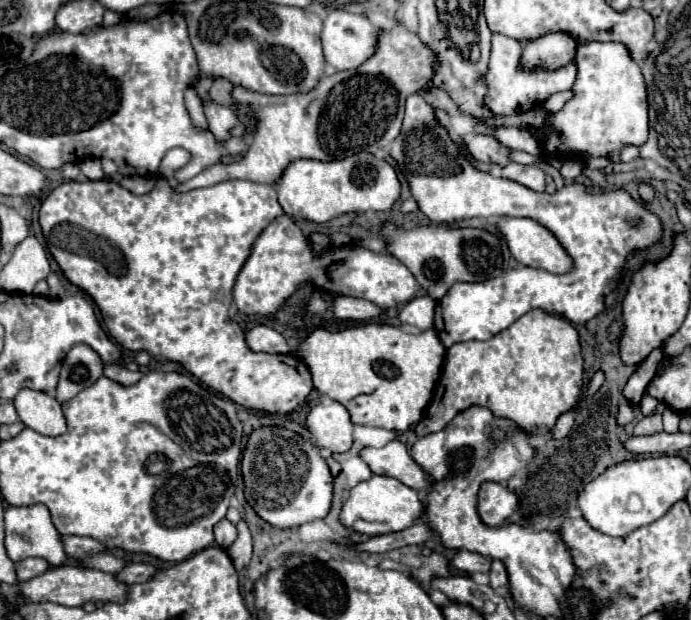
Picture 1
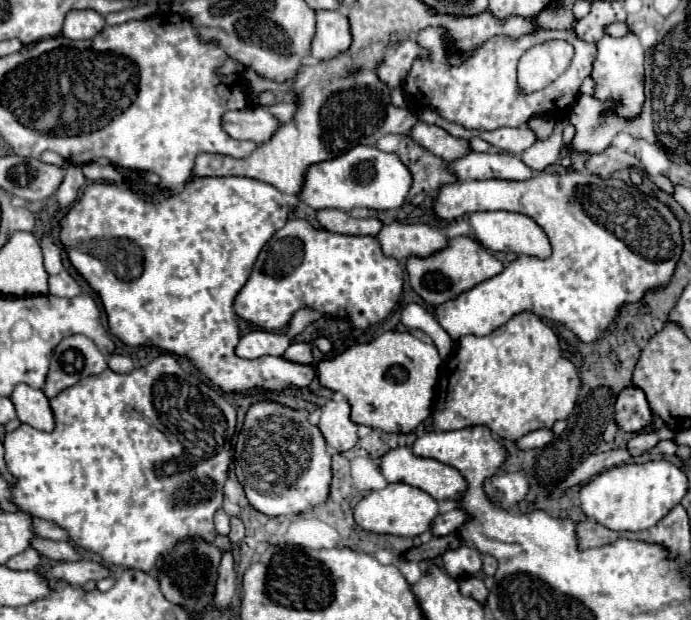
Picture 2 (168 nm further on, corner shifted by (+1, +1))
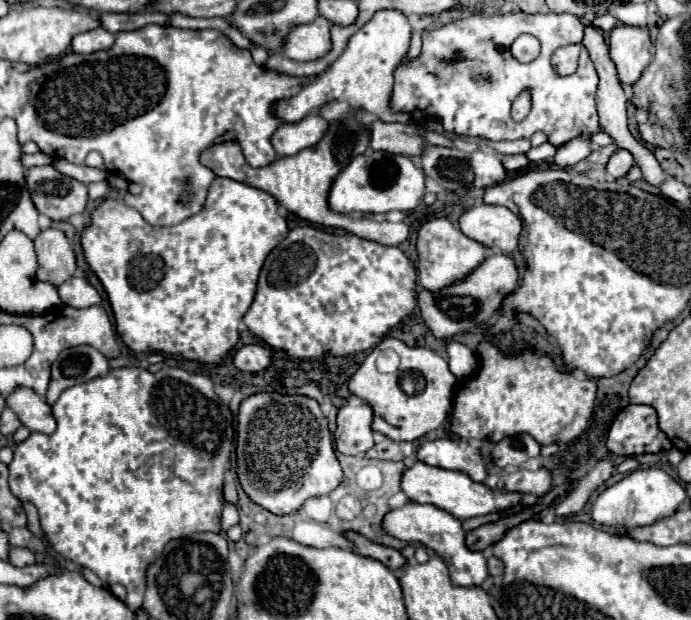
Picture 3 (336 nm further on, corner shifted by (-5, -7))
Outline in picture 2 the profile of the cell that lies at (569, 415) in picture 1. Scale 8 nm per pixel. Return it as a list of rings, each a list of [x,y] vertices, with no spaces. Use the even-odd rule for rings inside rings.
[[[533,430],[525,436],[521,436],[519,440],[515,440],[515,446],[519,450],[527,450],[527,448],[543,448],[549,440],[553,438],[551,430]]]

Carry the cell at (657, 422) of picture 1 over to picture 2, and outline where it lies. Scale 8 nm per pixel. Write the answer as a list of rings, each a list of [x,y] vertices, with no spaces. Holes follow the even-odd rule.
[[[663,426],[663,428],[659,428],[659,430],[653,430],[653,432],[637,432],[637,434],[629,440],[627,452],[629,452],[631,456],[647,454],[657,442],[661,442],[661,440],[673,440],[673,436],[675,436],[675,434],[673,434],[667,426]]]

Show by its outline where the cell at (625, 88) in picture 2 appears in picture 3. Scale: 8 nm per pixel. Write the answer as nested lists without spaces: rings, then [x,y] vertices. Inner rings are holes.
[[[615,26],[609,40],[609,58],[617,68],[621,84],[633,84],[639,80],[643,68],[649,64],[649,32],[645,28]]]

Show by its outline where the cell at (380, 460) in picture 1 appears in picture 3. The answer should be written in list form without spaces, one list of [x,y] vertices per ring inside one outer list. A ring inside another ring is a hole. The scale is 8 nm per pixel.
[[[415,462],[411,468],[407,468],[403,472],[403,476],[401,476],[401,490],[413,502],[435,504],[437,508],[453,514],[459,520],[481,516],[481,514],[489,514],[489,512],[495,512],[495,510],[505,510],[505,508],[517,504],[523,498],[523,494],[491,490],[491,488],[479,484],[479,482],[473,482],[463,472],[453,472],[453,470],[437,468],[437,466],[429,466],[429,464],[423,464],[423,462]]]

